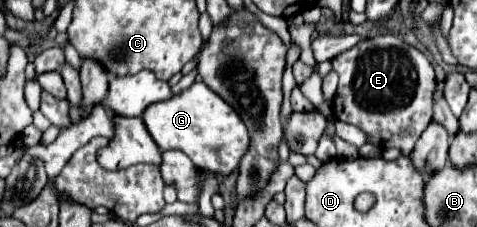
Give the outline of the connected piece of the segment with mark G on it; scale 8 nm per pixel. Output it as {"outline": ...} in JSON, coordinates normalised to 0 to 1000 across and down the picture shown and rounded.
{"outline":[[[405,366],[379,419],[363,419],[342,454],[321,454],[300,498],[300,533],[338,665],[379,656],[400,692],[409,736],[438,744],[451,771],[484,771],[497,753],[505,692],[526,639],[522,577],[505,515],[426,366]]]}

